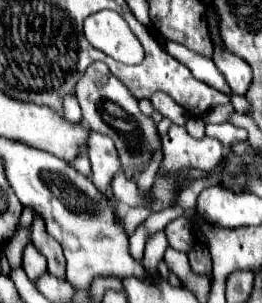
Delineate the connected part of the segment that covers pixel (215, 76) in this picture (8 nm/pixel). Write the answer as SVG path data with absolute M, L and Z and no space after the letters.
M167 42L165 50L167 50L173 58L177 58L179 62L183 62L183 64L185 64L199 80L203 80L205 84L209 84L209 86L213 86L213 88L217 88L217 90L231 90L231 88L227 86L227 82L223 82L225 78L223 78L223 74L215 68L215 64L213 64L211 58L203 58L203 56L199 56L199 54L195 54L195 52L189 52L185 46L179 46L179 44L175 44L175 42Z

